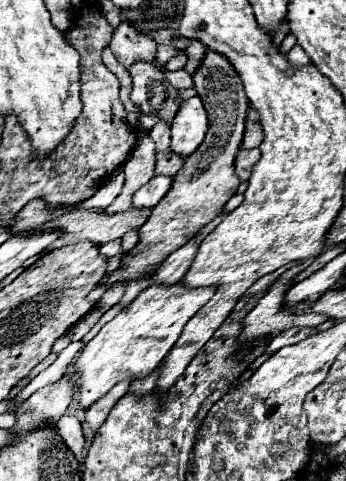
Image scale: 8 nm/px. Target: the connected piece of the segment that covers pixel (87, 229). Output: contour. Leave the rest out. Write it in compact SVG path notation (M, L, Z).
M130 208L128 212L114 214L114 216L108 216L106 212L98 212L98 210L68 212L66 216L60 216L58 220L46 224L46 228L62 228L62 238L50 244L50 250L80 240L106 244L110 240L122 238L132 228L140 228L146 222L146 216L150 216L150 210L146 208L144 210Z

